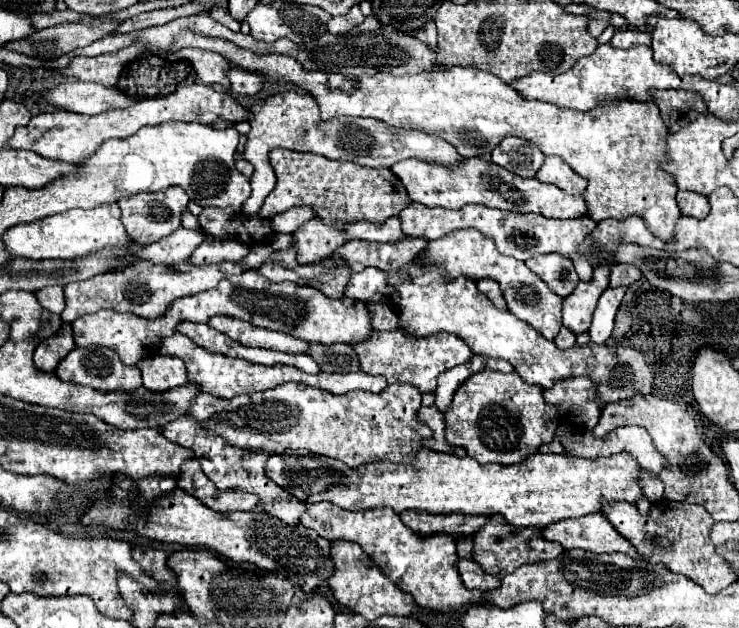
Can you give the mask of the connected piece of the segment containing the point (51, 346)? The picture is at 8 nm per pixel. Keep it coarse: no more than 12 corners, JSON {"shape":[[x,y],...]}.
{"shape":[[71,324],[39,342],[35,366],[53,372],[75,348]]}

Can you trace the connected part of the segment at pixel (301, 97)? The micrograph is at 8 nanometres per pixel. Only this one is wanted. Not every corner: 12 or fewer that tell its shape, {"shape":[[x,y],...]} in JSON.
{"shape":[[309,94],[247,104],[255,216],[276,184],[277,146],[391,168],[463,160],[449,142],[385,122],[321,120]]}

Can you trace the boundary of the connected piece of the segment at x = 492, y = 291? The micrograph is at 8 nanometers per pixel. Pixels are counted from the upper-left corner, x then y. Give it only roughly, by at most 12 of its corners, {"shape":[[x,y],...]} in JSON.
{"shape":[[491,278],[477,280],[479,288],[497,308],[507,310],[501,288]]}

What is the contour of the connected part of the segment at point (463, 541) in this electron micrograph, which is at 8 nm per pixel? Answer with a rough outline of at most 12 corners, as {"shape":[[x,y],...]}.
{"shape":[[473,536],[457,538],[457,554],[473,560]]}

